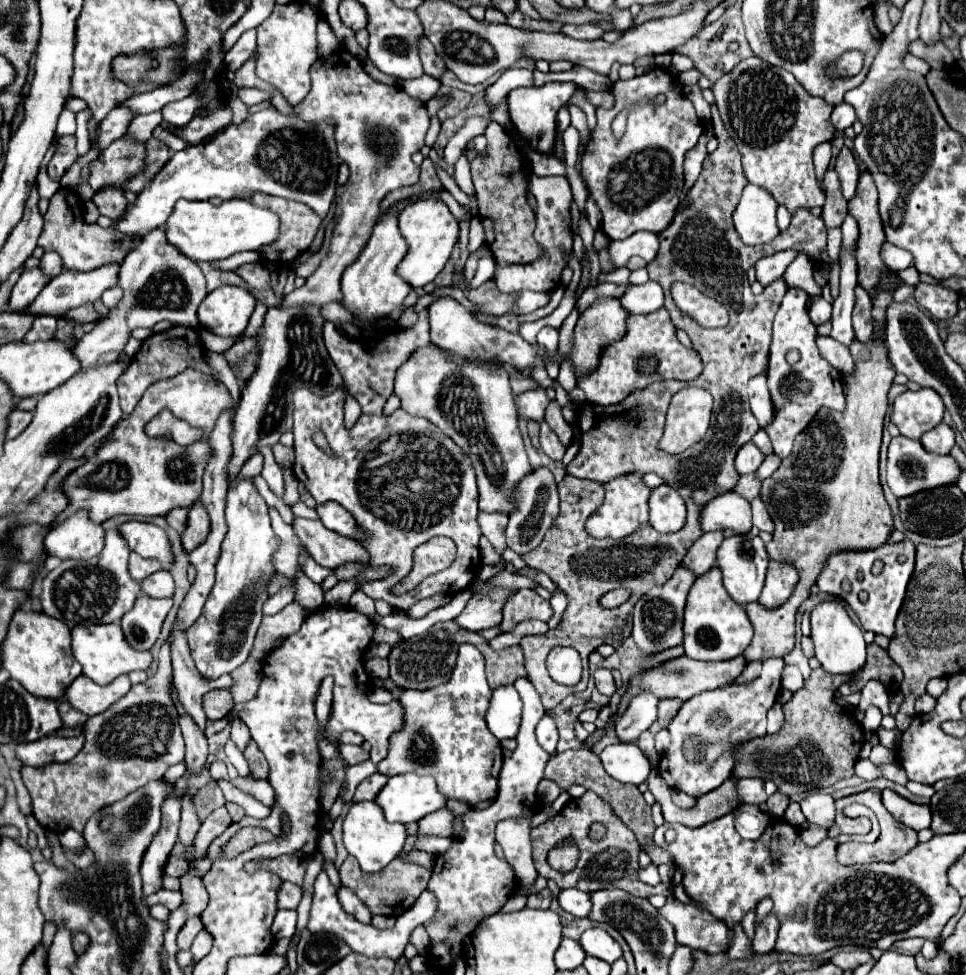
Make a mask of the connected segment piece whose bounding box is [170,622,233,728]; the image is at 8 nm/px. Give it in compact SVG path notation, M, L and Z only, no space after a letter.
M176 622L172 626L172 670L174 670L174 684L178 688L180 700L186 708L186 712L196 720L200 728L204 728L206 714L202 710L202 696L210 690L230 688L233 684L230 675L222 675L216 680L204 680L204 676L198 676L194 660L188 652L188 640L184 640L184 632L176 632Z

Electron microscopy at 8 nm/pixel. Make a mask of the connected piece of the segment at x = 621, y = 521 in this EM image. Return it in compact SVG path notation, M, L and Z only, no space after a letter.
M620 476L604 484L604 504L588 518L588 534L594 538L624 538L638 526L648 524L648 494L650 488L642 484L640 476Z

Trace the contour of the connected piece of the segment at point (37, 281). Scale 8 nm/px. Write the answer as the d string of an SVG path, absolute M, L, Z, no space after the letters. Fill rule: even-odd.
M28 270L22 272L22 276L18 278L18 282L12 288L10 300L8 300L8 312L22 312L28 304L32 304L32 300L40 294L40 290L48 284L50 280L38 270Z

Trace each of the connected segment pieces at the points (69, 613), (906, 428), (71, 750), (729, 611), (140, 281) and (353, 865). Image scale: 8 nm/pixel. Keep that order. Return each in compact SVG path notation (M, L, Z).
M108 530L100 556L90 560L64 560L56 570L44 576L40 594L42 610L52 618L62 620L68 628L120 622L134 606L140 592L140 584L128 574L128 554L130 548L120 540L118 530Z
M920 388L916 392L902 392L892 406L890 420L898 426L906 438L922 438L928 430L942 422L944 404L932 388Z
M46 736L44 740L36 740L32 744L20 744L16 748L16 758L24 766L36 766L50 762L68 762L72 760L84 744L84 736L78 738L58 738L58 736Z
M714 566L704 576L698 576L690 588L690 594L686 600L686 610L684 610L684 644L682 646L686 650L686 656L694 658L694 660L730 660L730 658L740 656L746 650L746 646L752 640L752 634L754 634L752 624L750 624L744 608L740 604L736 604L724 590L720 570Z
M154 228L152 232L148 232L148 236L142 236L140 242L126 254L122 266L120 266L120 288L124 290L124 298L118 304L118 308L110 310L110 314L100 320L96 324L96 328L90 334L84 334L78 344L74 346L74 356L80 360L82 370L86 370L88 366L96 366L96 364L112 364L118 360L118 356L124 352L124 346L130 338L130 332L138 326L144 328L152 328L156 322L160 320L170 320L174 326L188 326L188 328L196 328L198 326L198 318L196 318L196 310L200 306L200 302L206 298L206 280L202 270L198 268L198 264L194 260L188 260L188 256L184 256L174 244L168 244L164 230L162 228Z
M348 856L344 864L340 866L340 882L356 892L356 896L370 908L372 914L382 914L382 916L394 916L398 918L402 912L406 912L426 890L430 880L430 870L416 866L416 864L406 864L400 858L392 860L384 870L380 872L364 872L354 856Z

